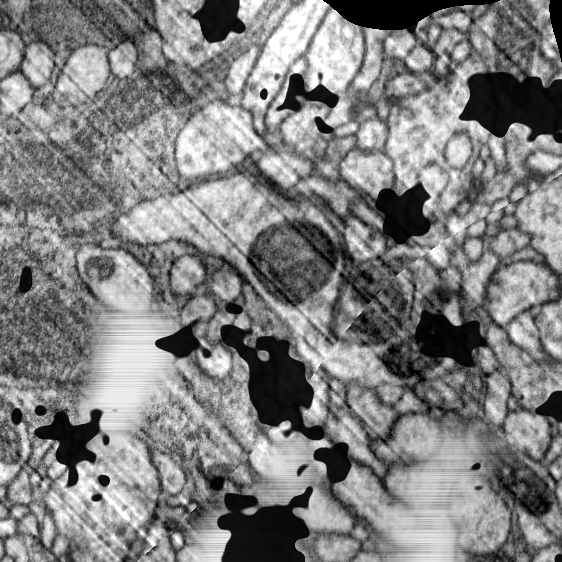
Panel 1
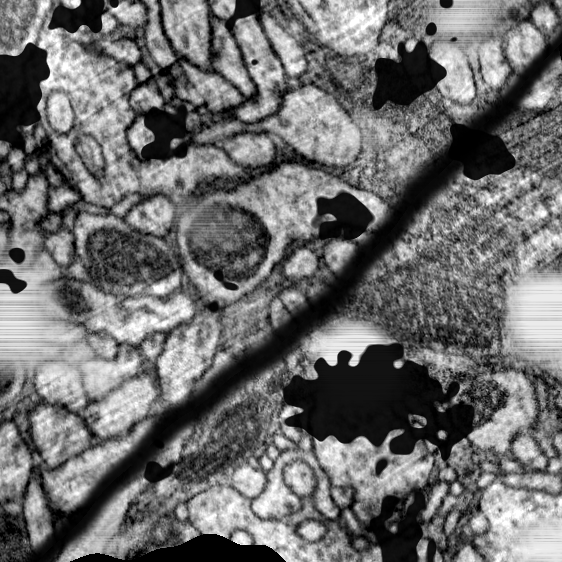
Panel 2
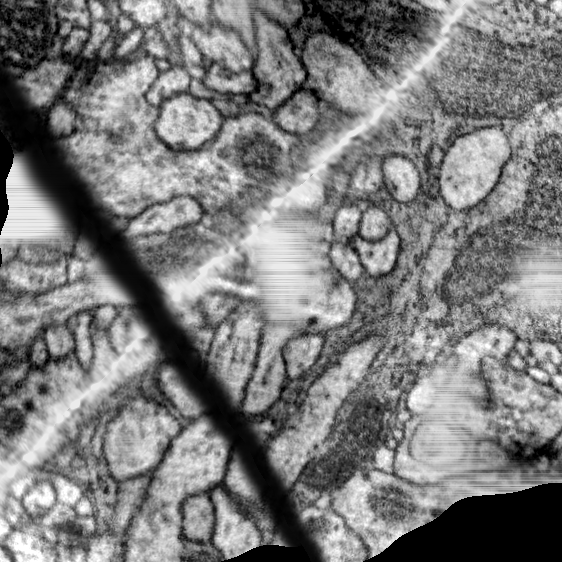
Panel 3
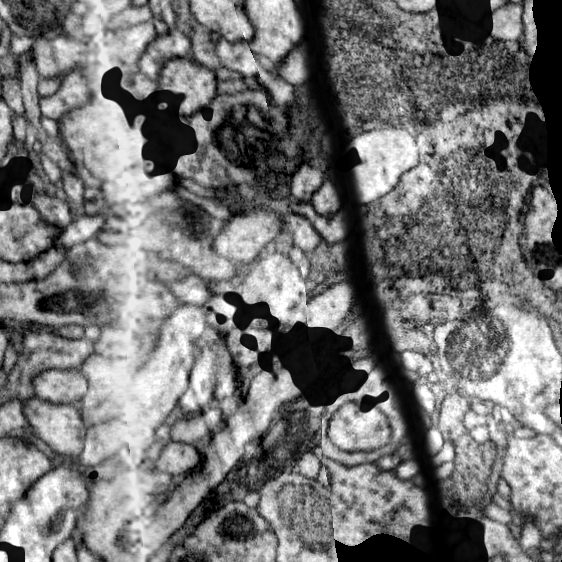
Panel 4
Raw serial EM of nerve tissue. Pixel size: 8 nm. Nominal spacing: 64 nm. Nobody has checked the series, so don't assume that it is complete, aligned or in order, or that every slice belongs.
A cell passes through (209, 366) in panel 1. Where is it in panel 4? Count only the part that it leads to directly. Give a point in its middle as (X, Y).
(334, 229)

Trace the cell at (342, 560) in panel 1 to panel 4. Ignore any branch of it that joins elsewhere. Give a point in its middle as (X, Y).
(178, 458)

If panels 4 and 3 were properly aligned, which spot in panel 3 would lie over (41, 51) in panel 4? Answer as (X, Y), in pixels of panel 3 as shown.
(31, 80)

